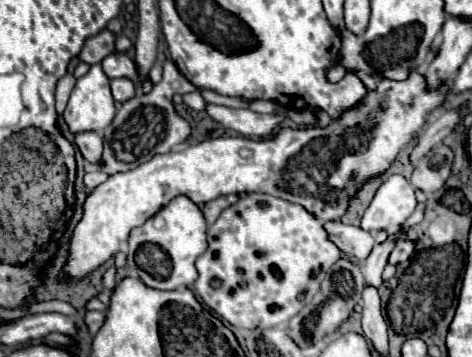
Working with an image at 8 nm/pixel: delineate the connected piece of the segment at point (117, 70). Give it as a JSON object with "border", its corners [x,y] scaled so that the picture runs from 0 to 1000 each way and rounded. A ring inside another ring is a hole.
{"border":[[[246,143],[246,148],[229,154],[212,182],[216,182],[229,221],[250,221],[250,216],[280,221],[280,216],[288,216],[288,182],[267,148]]]}

